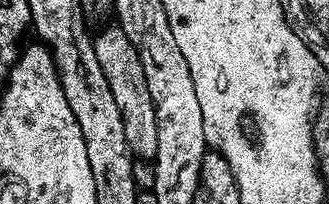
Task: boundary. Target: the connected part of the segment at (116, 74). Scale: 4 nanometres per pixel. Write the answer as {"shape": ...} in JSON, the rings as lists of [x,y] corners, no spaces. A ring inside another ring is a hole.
{"shape":[[[117,25],[96,34],[94,41],[97,61],[101,61],[101,69],[105,69],[109,89],[113,89],[113,97],[117,100],[117,109],[121,109],[121,121],[125,121],[125,141],[129,141],[132,156],[154,160],[157,153],[157,109],[153,97],[149,97],[149,81],[145,81],[145,69],[141,69],[141,57],[137,57],[133,41],[129,41]]]}

